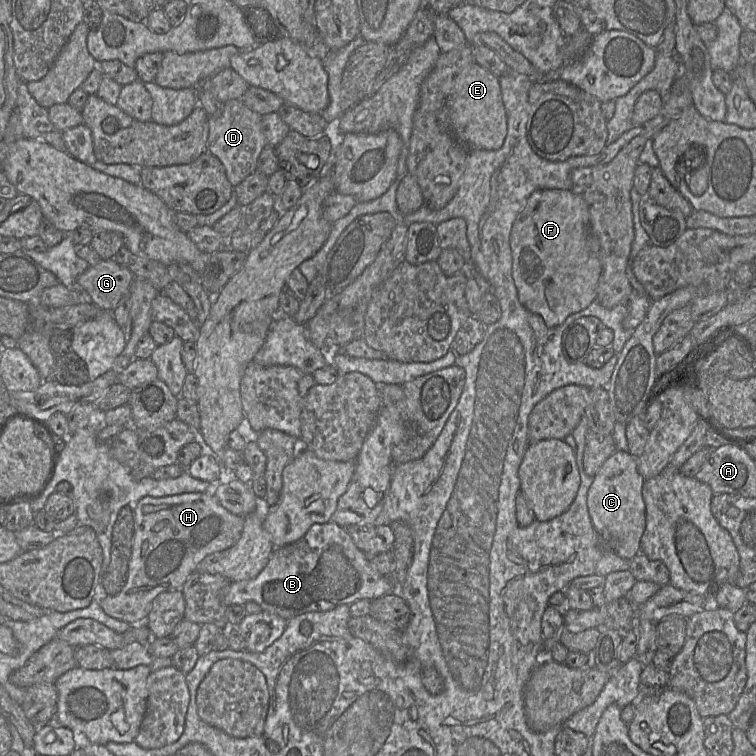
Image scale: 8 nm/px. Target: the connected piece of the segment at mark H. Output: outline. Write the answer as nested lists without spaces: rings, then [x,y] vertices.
[[[211,492],[143,497],[134,511],[127,581],[117,595],[99,595],[99,605],[113,618],[131,625],[144,623],[158,594],[181,589],[206,556],[232,547],[243,527],[244,516],[230,513]]]

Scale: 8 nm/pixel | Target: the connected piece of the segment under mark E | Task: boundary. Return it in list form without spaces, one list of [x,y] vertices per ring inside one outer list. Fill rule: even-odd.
[[[474,61],[458,73],[442,109],[442,125],[470,150],[497,150],[507,135],[507,115],[499,78]]]

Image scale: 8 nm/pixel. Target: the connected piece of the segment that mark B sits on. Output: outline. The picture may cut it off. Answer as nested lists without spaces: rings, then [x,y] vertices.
[[[334,522],[313,524],[298,541],[274,548],[263,570],[253,579],[231,582],[224,590],[226,606],[253,601],[262,610],[289,620],[306,612],[324,612],[339,605],[350,605],[359,599],[377,599],[393,593],[395,588],[387,576],[381,575],[371,564],[370,556],[357,548],[347,531]]]

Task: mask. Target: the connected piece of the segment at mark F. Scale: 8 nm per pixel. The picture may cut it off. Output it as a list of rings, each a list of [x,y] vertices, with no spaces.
[[[536,190],[516,217],[510,234],[512,276],[520,303],[530,312],[540,315],[548,328],[561,325],[568,316],[586,309],[597,298],[602,272],[599,242],[591,231],[586,201],[571,190]]]

